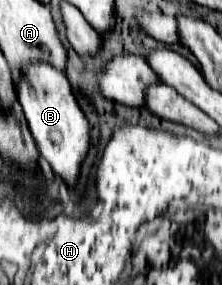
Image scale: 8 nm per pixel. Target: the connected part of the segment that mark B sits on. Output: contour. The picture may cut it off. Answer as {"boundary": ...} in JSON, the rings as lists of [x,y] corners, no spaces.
{"boundary":[[[39,63],[39,65],[33,65],[29,73],[19,79],[17,97],[41,157],[51,165],[53,173],[61,177],[67,187],[75,187],[81,173],[81,163],[89,151],[91,129],[89,129],[89,121],[85,113],[81,111],[71,91],[69,81],[65,79],[65,75],[59,75],[55,67],[49,67],[47,63]]]}

